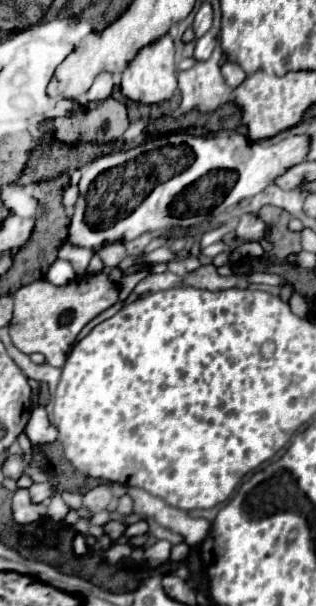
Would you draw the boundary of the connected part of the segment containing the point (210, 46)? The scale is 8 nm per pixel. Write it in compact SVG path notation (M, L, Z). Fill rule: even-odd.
M207 32L203 38L199 38L197 42L195 42L195 52L193 52L193 58L197 60L197 62L203 62L203 60L207 60L209 56L211 56L211 52L215 50L215 46L217 46L217 36L213 34L213 32Z

